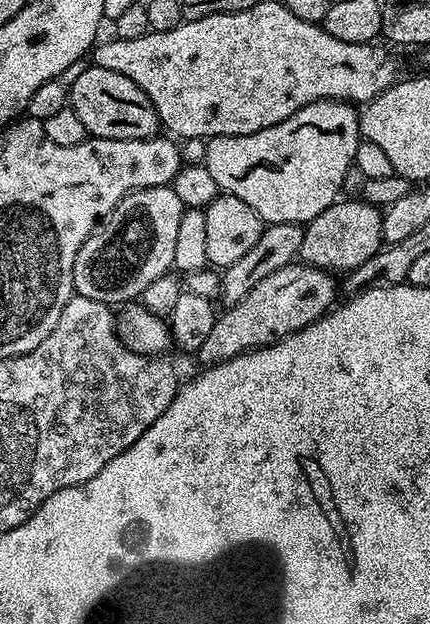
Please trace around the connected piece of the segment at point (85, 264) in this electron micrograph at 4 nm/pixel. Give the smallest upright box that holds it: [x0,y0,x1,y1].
[73,186,185,306]

